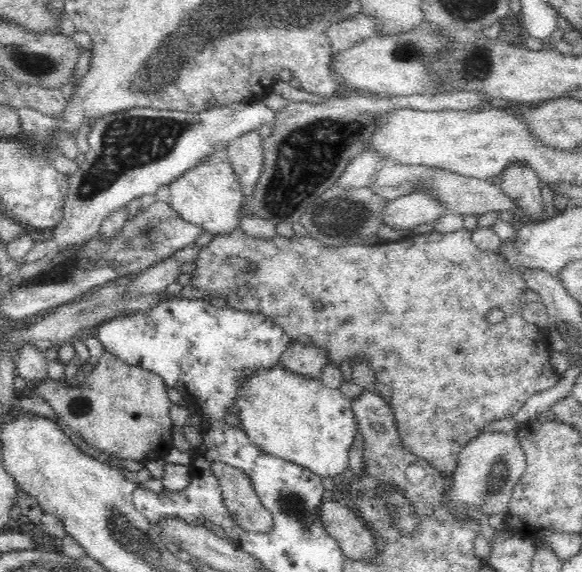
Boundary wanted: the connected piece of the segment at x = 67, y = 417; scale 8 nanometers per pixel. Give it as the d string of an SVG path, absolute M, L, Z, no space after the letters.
M105 350L95 368L79 386L72 387L65 378L59 380L48 378L36 384L35 388L17 396L20 398L39 397L47 401L58 416L58 422L68 425L94 449L106 452L116 459L133 459L146 464L148 461L164 458L173 448L173 427L169 413L171 402L166 391L168 389L160 375L143 367L128 364Z

